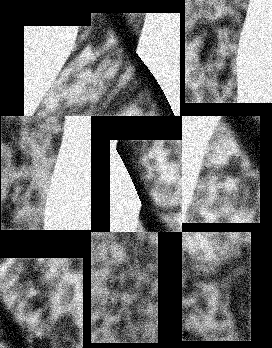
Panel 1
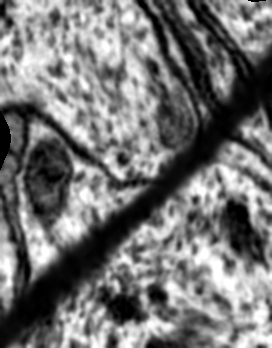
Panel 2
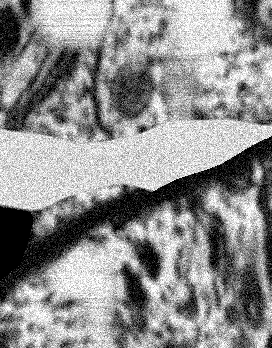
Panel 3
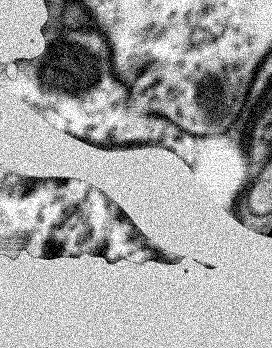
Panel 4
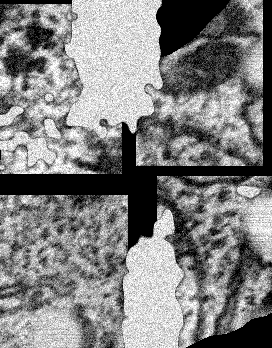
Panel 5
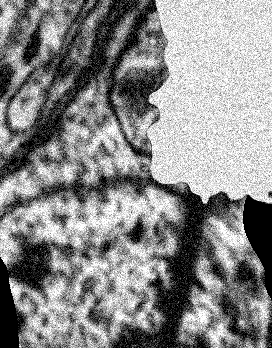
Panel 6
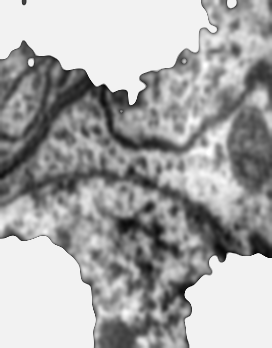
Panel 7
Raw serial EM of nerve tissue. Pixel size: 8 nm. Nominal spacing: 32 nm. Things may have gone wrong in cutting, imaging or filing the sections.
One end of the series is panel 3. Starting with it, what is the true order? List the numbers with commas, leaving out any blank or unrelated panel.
3, 1, 5, 6, 4, 2, 7

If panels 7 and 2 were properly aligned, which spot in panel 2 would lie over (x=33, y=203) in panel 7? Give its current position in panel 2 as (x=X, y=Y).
(x=211, y=175)

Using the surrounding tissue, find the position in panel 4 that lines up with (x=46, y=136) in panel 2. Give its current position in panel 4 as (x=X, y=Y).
(x=95, y=42)

